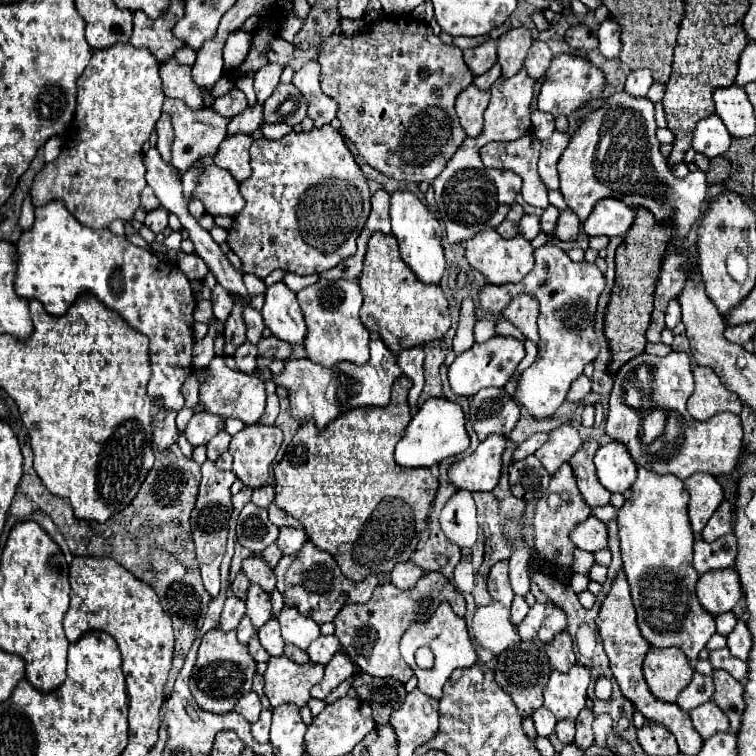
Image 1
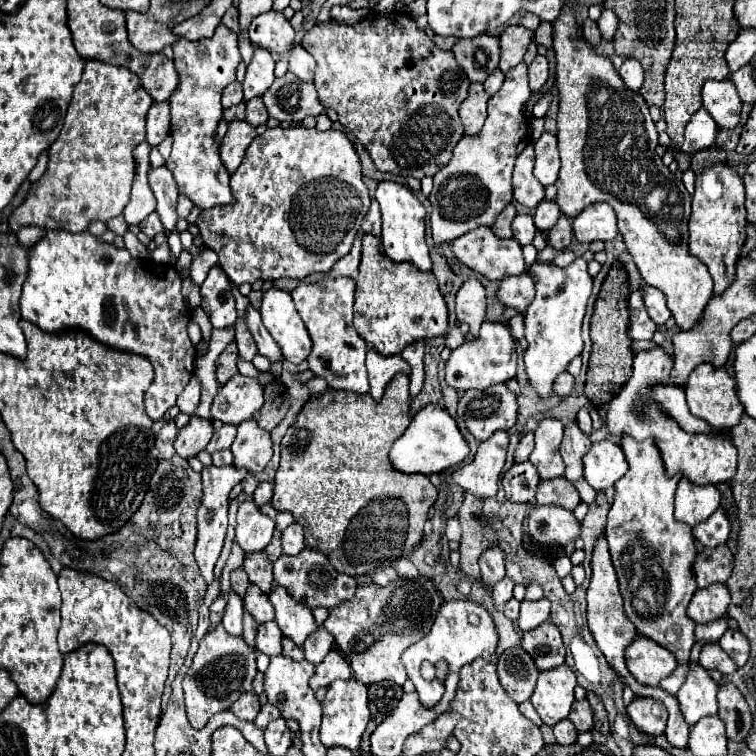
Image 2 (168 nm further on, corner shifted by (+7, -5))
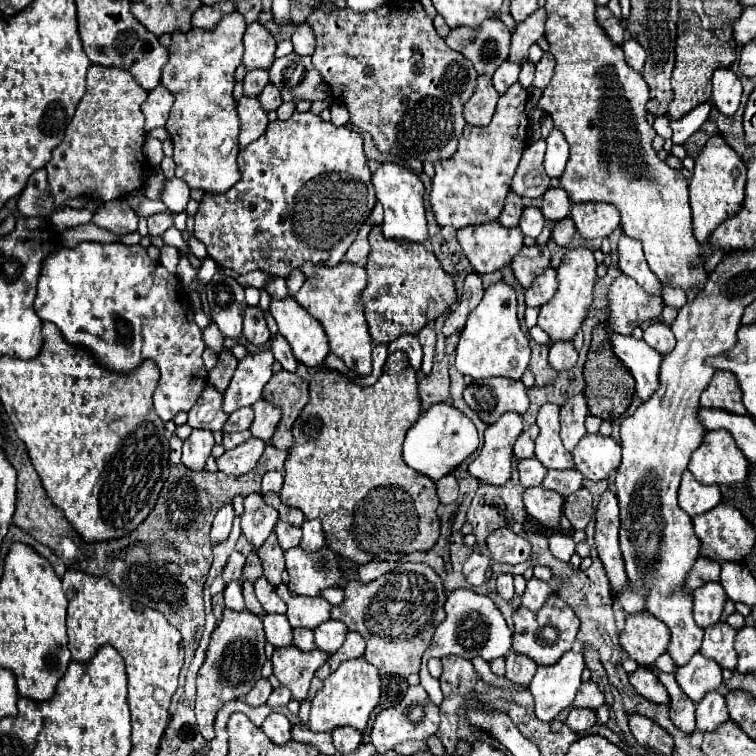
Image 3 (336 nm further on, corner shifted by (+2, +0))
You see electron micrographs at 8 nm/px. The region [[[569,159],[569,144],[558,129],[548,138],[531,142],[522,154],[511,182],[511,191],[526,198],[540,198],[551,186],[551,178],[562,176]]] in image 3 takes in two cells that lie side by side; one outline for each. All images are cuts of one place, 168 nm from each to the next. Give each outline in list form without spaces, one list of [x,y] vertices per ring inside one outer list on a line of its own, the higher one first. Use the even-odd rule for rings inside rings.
[[[554,129],[545,139],[547,150],[543,161],[548,177],[559,178],[562,176],[569,159],[569,144],[558,129]]]
[[[544,138],[531,142],[522,154],[511,182],[511,191],[526,198],[540,198],[551,186],[543,161],[547,150]]]

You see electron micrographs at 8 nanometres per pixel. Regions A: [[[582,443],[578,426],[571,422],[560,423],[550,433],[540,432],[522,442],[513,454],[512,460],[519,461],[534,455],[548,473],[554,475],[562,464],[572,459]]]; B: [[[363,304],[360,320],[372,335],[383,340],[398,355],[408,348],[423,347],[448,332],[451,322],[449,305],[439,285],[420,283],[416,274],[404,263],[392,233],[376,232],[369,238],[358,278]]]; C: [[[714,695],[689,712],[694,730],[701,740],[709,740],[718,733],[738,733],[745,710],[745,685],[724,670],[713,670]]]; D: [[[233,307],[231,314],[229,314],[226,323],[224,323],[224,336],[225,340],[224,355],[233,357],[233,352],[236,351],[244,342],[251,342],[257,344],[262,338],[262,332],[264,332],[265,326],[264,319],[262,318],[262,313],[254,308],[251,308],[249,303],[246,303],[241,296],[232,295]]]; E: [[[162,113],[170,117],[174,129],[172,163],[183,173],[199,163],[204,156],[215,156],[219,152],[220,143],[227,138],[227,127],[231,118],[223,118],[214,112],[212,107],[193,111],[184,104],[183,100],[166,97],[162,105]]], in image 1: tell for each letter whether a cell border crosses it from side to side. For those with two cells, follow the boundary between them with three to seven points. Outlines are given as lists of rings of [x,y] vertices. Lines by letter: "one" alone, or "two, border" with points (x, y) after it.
A: two, border (549, 433), (545, 442), (535, 450), (534, 454)
B: one
C: two, border (711, 700), (727, 717), (732, 731)
D: two, border (249, 305), (242, 312), (247, 340)
E: one

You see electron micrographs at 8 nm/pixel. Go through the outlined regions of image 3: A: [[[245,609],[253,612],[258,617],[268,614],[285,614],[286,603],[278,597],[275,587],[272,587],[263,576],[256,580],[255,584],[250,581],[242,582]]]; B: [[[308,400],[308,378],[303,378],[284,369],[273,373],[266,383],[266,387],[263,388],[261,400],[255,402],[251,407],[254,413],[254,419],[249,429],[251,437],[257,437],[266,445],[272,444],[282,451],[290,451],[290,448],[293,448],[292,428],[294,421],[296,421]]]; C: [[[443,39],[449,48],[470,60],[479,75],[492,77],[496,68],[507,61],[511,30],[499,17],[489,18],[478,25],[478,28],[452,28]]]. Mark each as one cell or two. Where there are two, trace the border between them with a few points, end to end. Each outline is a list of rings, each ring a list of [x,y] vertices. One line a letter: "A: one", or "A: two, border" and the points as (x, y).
A: two, border (253, 585), (255, 596), (265, 612)
B: two, border (261, 399), (263, 398), (272, 403), (280, 412), (279, 420), (275, 425), (269, 443)
C: one

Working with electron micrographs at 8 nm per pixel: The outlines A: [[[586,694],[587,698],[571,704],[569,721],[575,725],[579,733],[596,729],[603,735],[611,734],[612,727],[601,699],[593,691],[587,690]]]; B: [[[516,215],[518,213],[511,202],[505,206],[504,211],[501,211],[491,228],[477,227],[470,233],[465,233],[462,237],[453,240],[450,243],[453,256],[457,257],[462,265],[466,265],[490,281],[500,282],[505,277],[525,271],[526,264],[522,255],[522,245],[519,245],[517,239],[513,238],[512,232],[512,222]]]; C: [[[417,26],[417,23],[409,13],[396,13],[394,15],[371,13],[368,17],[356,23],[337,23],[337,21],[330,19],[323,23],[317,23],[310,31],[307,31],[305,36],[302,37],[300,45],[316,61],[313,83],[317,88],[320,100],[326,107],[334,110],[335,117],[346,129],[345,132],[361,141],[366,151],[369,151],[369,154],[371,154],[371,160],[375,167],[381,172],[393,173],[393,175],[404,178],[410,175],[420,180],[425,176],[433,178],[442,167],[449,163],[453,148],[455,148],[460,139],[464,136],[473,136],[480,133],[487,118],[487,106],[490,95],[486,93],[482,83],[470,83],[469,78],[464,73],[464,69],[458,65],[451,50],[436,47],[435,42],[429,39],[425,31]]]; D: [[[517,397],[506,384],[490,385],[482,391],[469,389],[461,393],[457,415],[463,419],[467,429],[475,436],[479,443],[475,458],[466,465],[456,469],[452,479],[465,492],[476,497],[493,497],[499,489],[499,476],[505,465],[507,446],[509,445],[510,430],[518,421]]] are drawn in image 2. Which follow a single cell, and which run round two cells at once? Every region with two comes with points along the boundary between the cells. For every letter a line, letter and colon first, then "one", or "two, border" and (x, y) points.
A: two, border (587, 698), (586, 700), (591, 705), (593, 713), (592, 729)
B: two, border (489, 228), (500, 238), (512, 238)
C: two, border (471, 84), (466, 97), (458, 108), (458, 115), (464, 135)
D: two, border (509, 431), (503, 429), (496, 430), (480, 442)

